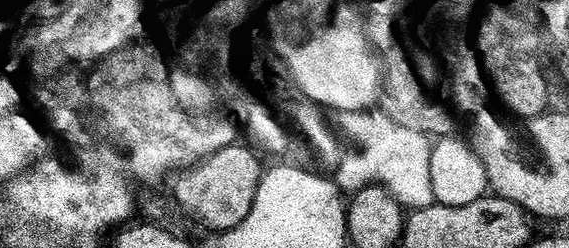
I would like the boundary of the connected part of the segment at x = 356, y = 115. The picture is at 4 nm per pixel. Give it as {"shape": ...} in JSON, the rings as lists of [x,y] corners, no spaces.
{"shape":[[[347,109],[351,111],[347,111],[343,115],[343,131],[341,127],[341,135],[342,138],[345,140],[346,146],[347,143],[351,147],[355,147],[352,149],[351,152],[344,154],[342,158],[339,160],[338,167],[334,168],[333,171],[333,179],[335,183],[339,185],[340,188],[344,192],[347,193],[354,193],[356,191],[360,191],[362,187],[368,187],[371,183],[378,183],[380,187],[385,187],[387,192],[393,196],[393,198],[399,202],[404,208],[407,209],[414,209],[417,207],[428,207],[430,203],[435,202],[435,198],[433,197],[433,185],[429,181],[429,157],[431,156],[431,144],[432,140],[428,138],[428,136],[424,135],[423,132],[418,131],[415,127],[411,126],[410,123],[404,121],[402,118],[396,117],[394,119],[391,115],[386,115],[383,112],[383,109]]]}

